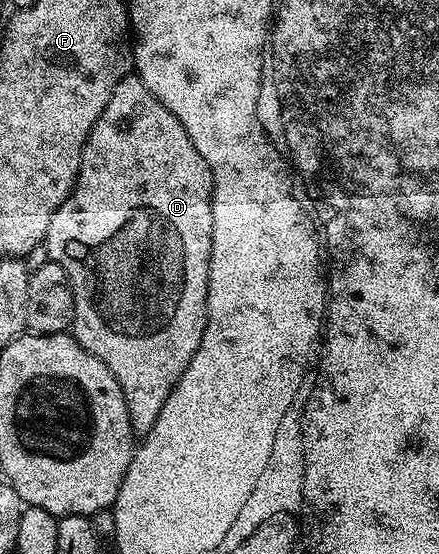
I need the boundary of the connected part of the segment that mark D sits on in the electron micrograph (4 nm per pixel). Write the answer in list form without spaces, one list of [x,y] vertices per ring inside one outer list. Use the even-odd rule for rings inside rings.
[[[131,73],[115,85],[115,93],[111,93],[111,101],[103,109],[99,121],[89,134],[85,148],[81,154],[81,168],[77,174],[77,185],[73,192],[55,209],[55,217],[51,217],[51,225],[47,225],[47,233],[43,244],[48,258],[57,263],[67,273],[69,284],[73,286],[75,297],[75,317],[71,334],[87,353],[99,357],[103,365],[119,381],[119,389],[127,401],[127,409],[131,417],[131,429],[134,436],[143,437],[159,421],[159,409],[163,409],[163,401],[175,389],[179,377],[187,369],[195,349],[199,349],[199,341],[203,341],[203,329],[209,320],[207,313],[207,293],[209,292],[209,258],[211,257],[211,241],[213,240],[213,174],[207,161],[195,149],[191,137],[187,137],[187,129],[159,102],[143,85],[143,81]]]

